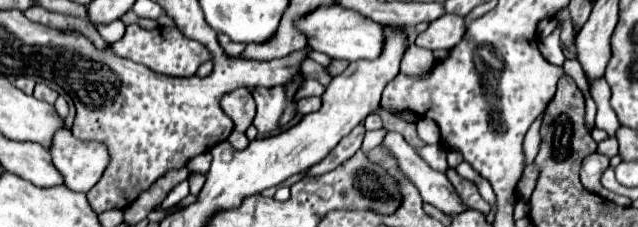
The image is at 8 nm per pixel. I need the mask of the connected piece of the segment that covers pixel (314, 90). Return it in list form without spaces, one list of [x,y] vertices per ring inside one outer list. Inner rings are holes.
[[[310,78],[310,80],[306,80],[302,84],[302,88],[298,90],[296,98],[300,100],[300,98],[306,98],[306,96],[322,96],[322,94],[324,94],[324,86],[316,78]]]

